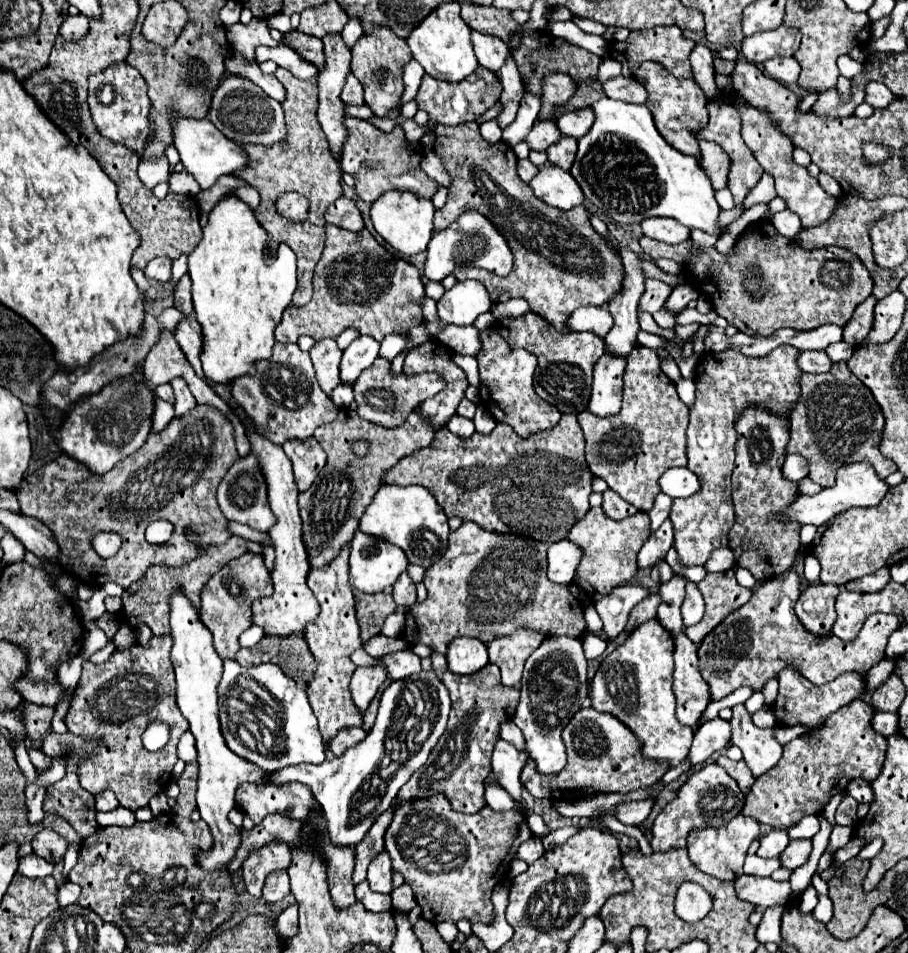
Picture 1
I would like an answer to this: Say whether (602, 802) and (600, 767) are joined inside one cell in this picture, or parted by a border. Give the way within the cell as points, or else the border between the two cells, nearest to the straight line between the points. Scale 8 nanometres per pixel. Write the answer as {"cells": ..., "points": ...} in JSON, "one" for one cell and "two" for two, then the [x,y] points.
{"cells":"two","points":[[552,801],[576,802],[589,795],[598,793],[626,794],[639,788],[652,786],[658,782]]}

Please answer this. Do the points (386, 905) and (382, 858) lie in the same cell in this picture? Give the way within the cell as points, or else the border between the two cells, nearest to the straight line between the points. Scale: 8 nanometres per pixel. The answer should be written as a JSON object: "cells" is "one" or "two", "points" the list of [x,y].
{"cells":"two","points":[[367,880],[372,891],[375,891],[376,893],[391,894]]}

